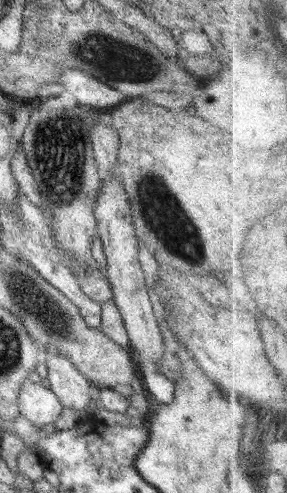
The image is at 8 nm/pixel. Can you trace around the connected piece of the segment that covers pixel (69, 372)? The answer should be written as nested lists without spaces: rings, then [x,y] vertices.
[[[55,349],[46,352],[47,382],[63,406],[86,410],[91,400],[93,384],[77,370],[63,353]]]

